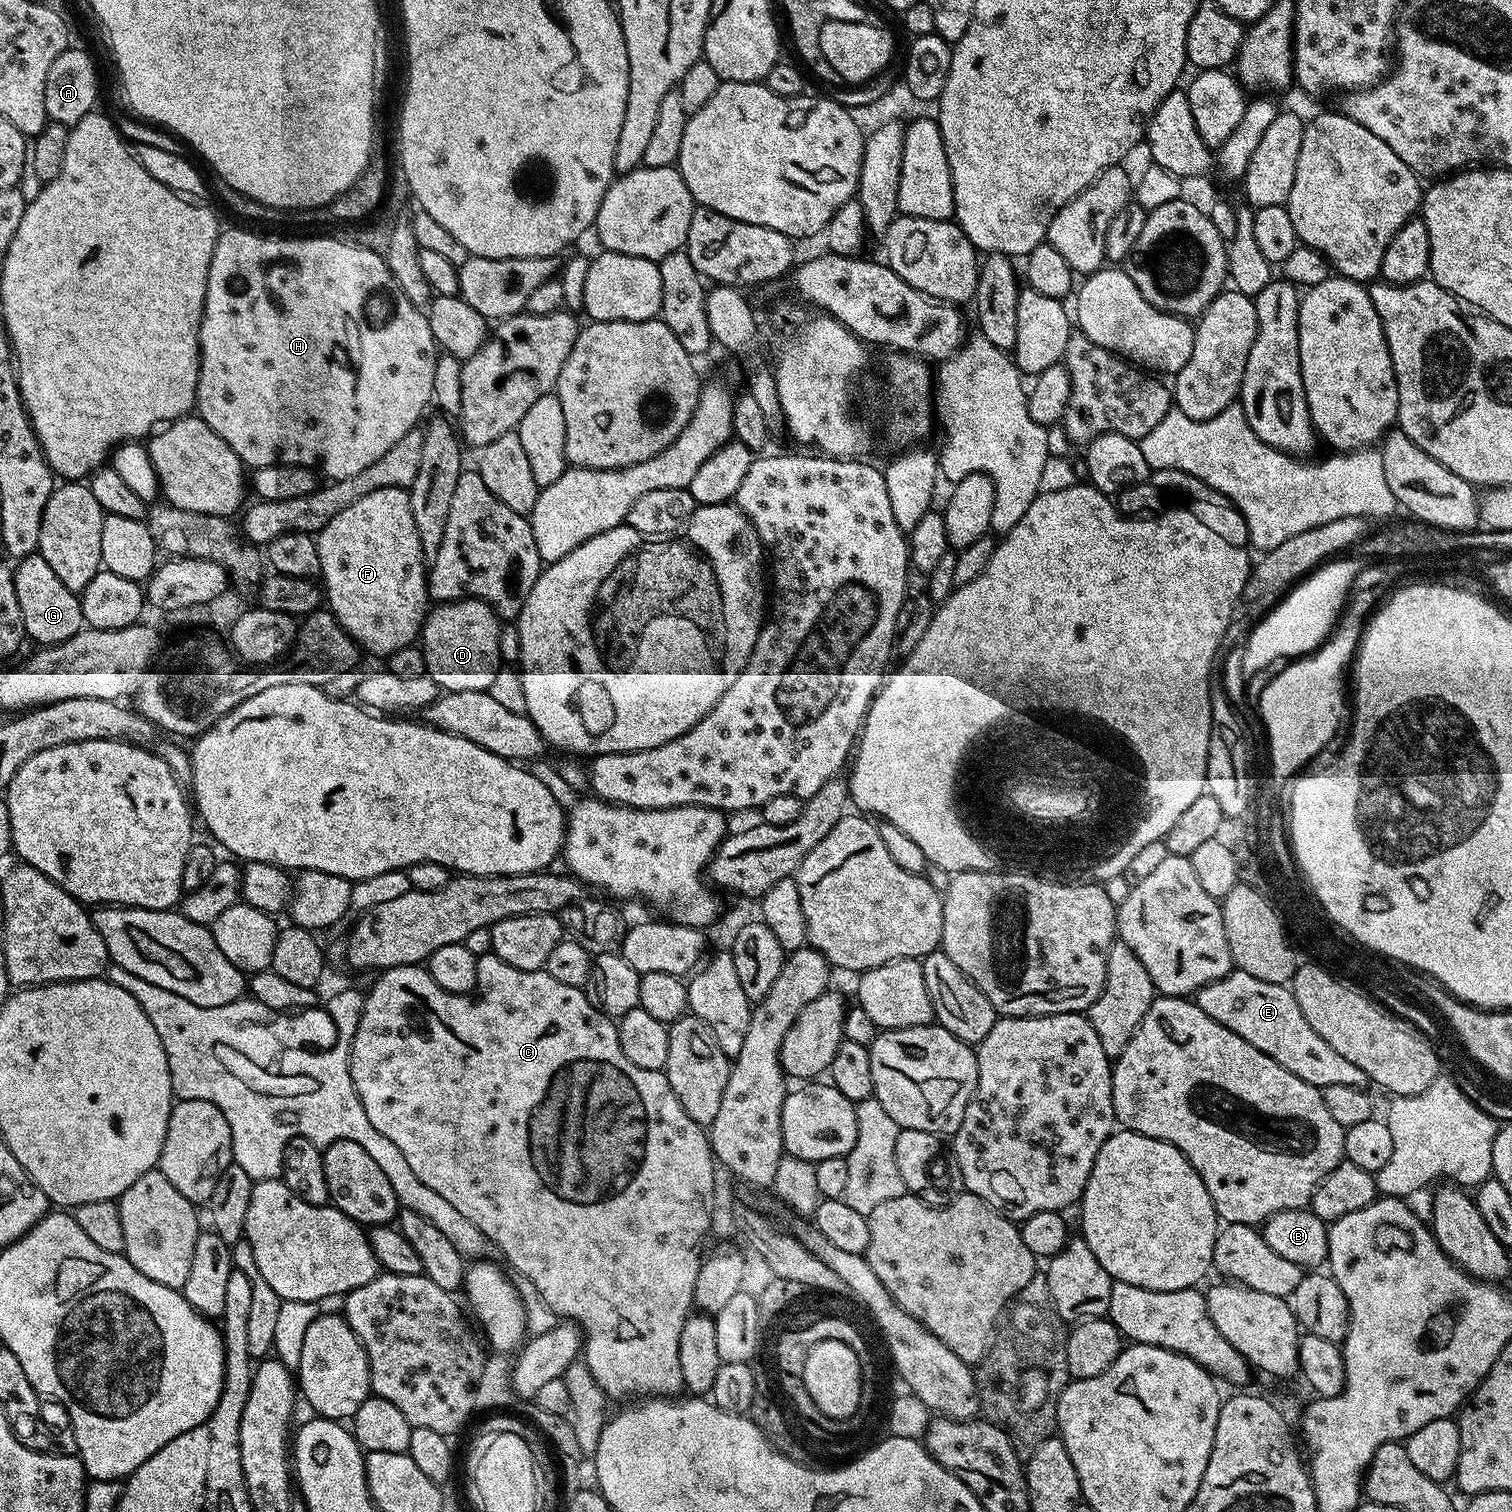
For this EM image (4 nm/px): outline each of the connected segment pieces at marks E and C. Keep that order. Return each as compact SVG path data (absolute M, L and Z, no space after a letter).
M1233 970L1218 982L1210 982L1205 988L1195 993L1194 1003L1202 1010L1206 1010L1206 1014L1210 1014L1210 1018L1214 1018L1214 1022L1234 1030L1234 1034L1238 1034L1238 1038L1250 1042L1250 1046L1254 1046L1258 1050L1262 1050L1262 1054L1274 1058L1274 1062L1278 1062L1278 1066L1290 1070L1290 1074L1302 1078L1302 1082L1310 1082L1315 1088L1321 1090L1326 1086L1364 1088L1369 1083L1365 1072L1358 1070L1358 1066L1354 1066L1354 1062L1346 1062L1346 1058L1342 1058L1342 1054L1338 1054L1338 1050L1334 1050L1334 1046L1330 1046L1330 1042L1326 1042L1326 1038L1322 1038L1318 1034L1318 1030L1314 1030L1314 1026L1310 1026L1310 1022L1306 1022L1291 987L1262 982L1262 978L1253 978L1251 974Z
M491 954L479 957L476 987L467 994L454 994L442 990L442 986L438 986L438 982L434 982L434 978L430 978L430 974L423 967L415 964L389 968L381 971L377 976L380 977L377 978L376 985L369 990L368 996L363 997L364 1009L360 1015L356 1032L352 1035L352 1049L348 1052L348 1073L352 1079L354 1090L357 1091L358 1098L362 1102L362 1110L366 1110L366 1118L370 1118L370 1126L374 1126L374 1130L378 1130L378 1134L386 1134L386 1138L390 1138L390 1142L394 1142L394 1146L398 1146L398 1151L406 1157L406 1163L409 1164L410 1170L414 1170L418 1182L430 1186L430 1190L435 1190L440 1197L446 1198L446 1202L451 1202L469 1222L474 1222L474 1226L478 1226L478 1230L482 1230L482 1234L486 1234L493 1249L497 1253L500 1251L508 1259L508 1264L517 1272L517 1277L531 1282L534 1290L538 1290L538 1294L542 1294L546 1306L550 1306L550 1310L554 1310L554 1314L558 1318L575 1322L578 1325L582 1333L582 1363L588 1367L594 1382L603 1390L605 1396L609 1398L615 1398L615 1396L632 1396L628 1398L675 1397L679 1393L676 1391L684 1388L682 1366L678 1363L678 1338L682 1338L682 1326L687 1322L694 1308L692 1302L694 1282L698 1278L698 1270L702 1263L700 1243L703 1242L704 1235L707 1234L708 1227L712 1224L712 1203L716 1200L717 1165L714 1163L712 1146L705 1129L686 1114L686 1110L682 1108L674 1090L671 1089L670 1082L664 1077L663 1071L642 1070L642 1066L634 1066L634 1062L630 1062L630 1058L626 1058L626 1054L622 1054L622 1046L618 1042L618 1030L613 1017L601 1014L588 1001L588 993L583 988L566 986L562 982L557 982L543 970L539 972L514 970L514 966L502 962L502 958Z

